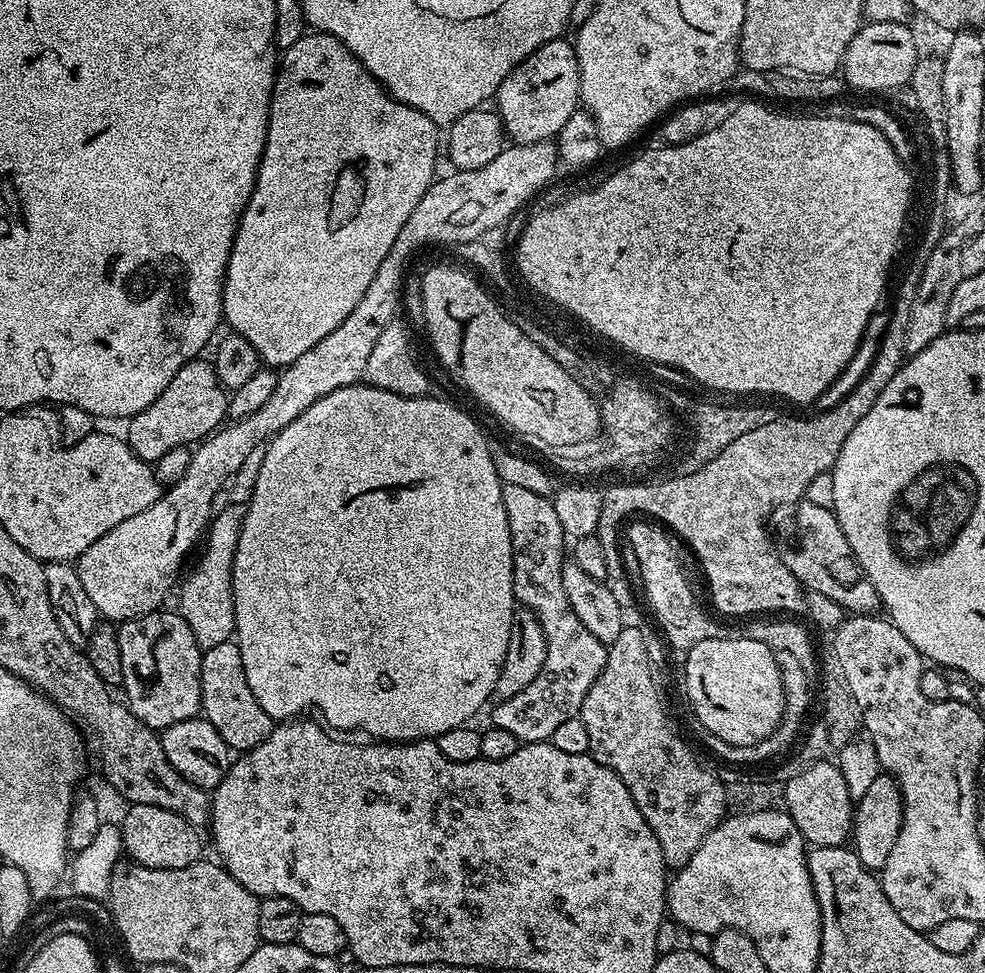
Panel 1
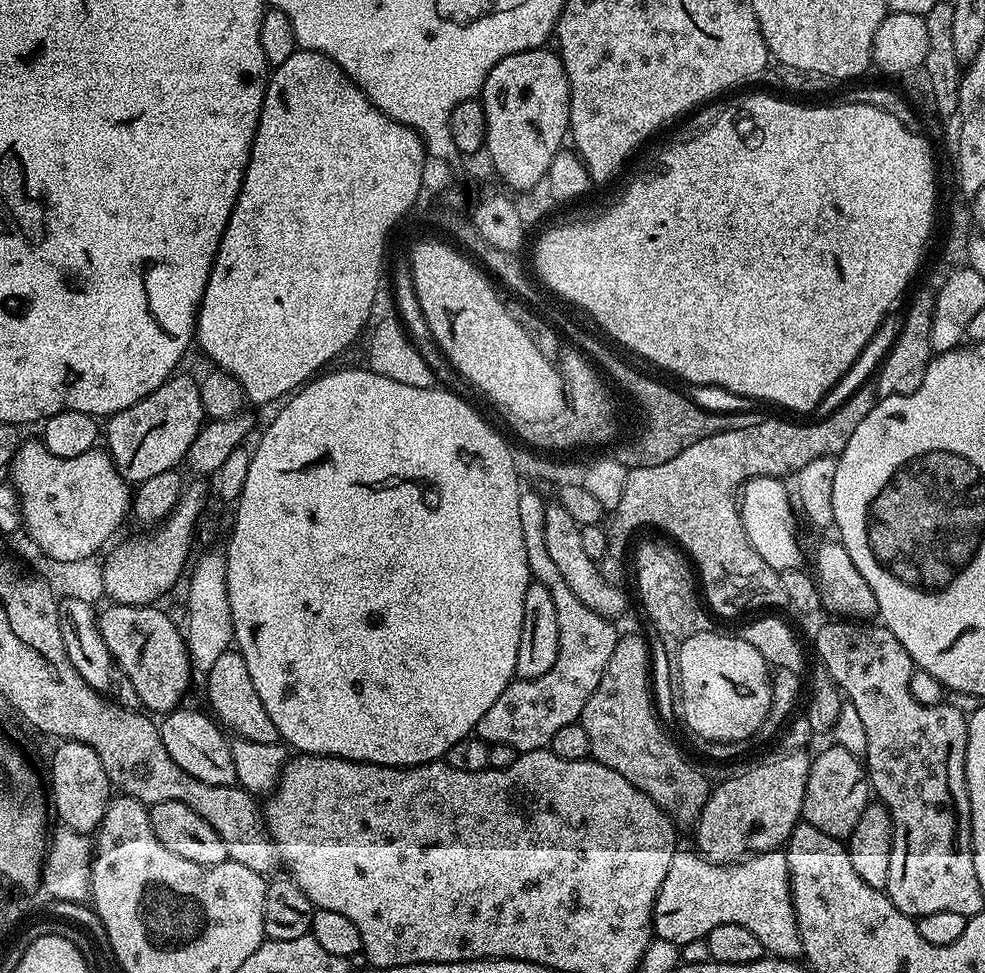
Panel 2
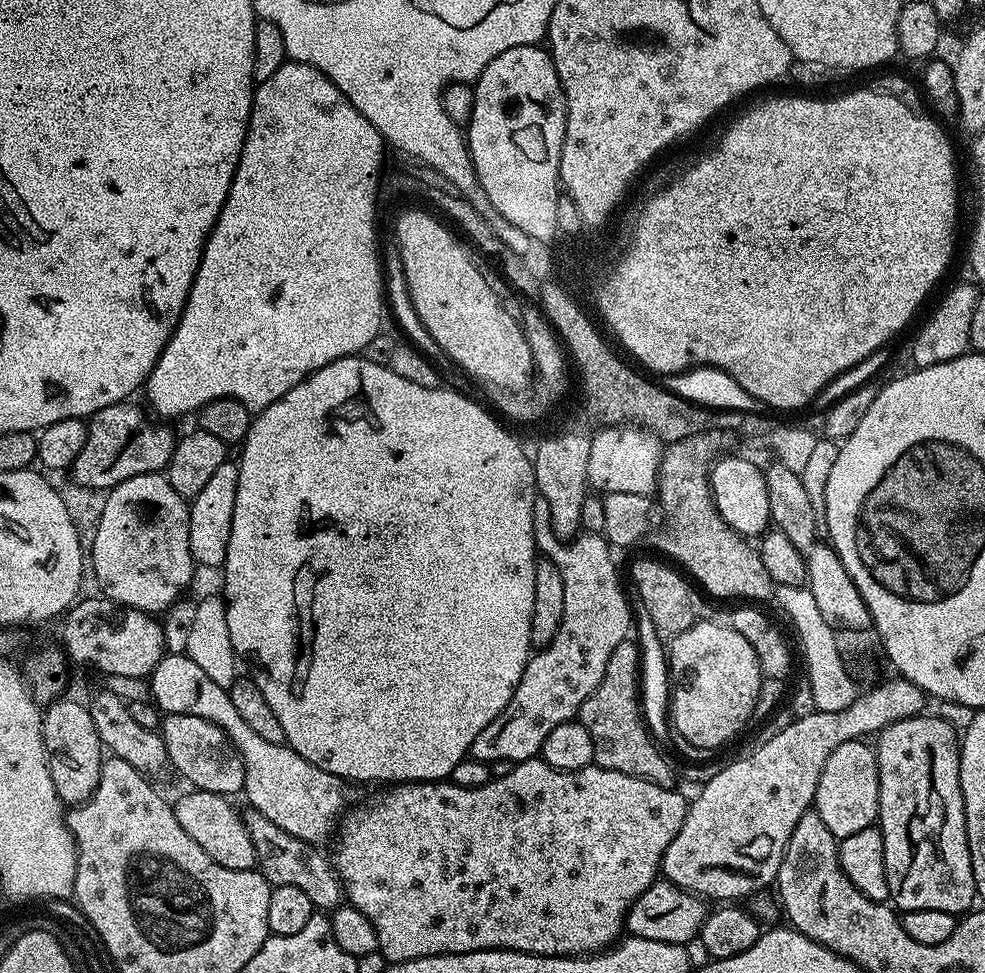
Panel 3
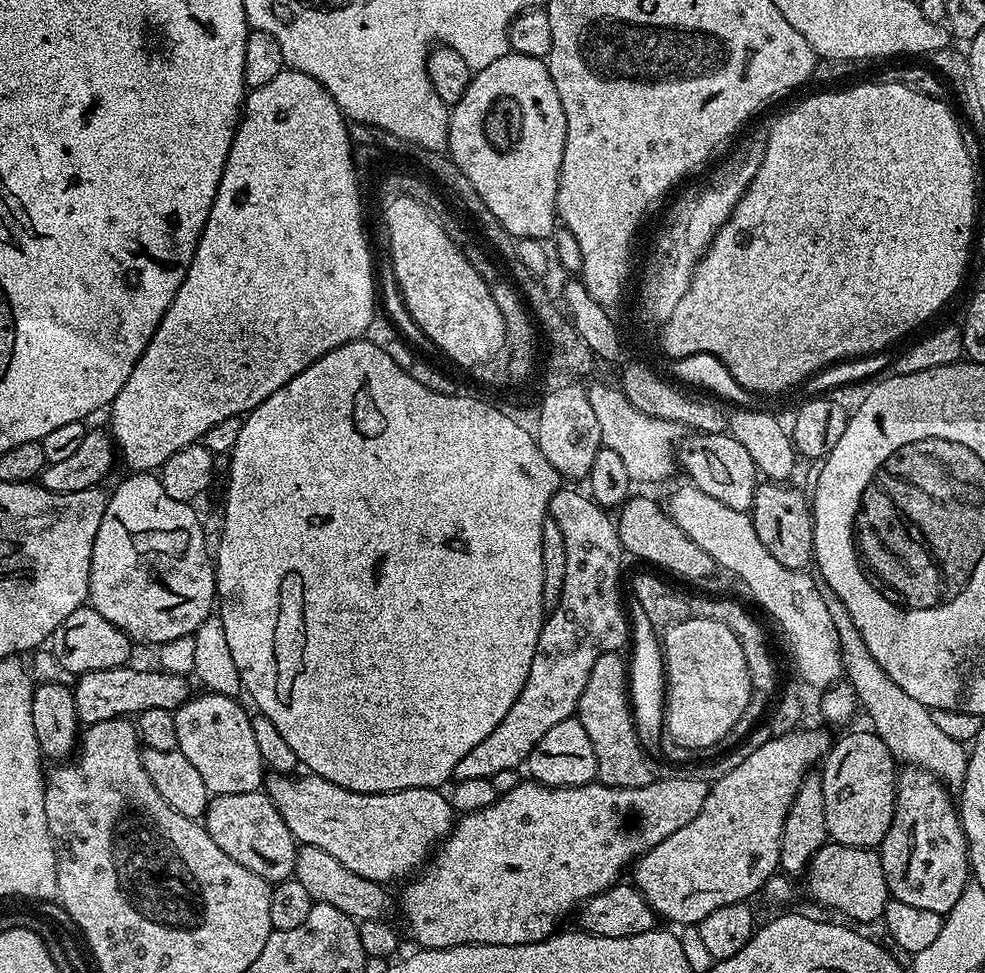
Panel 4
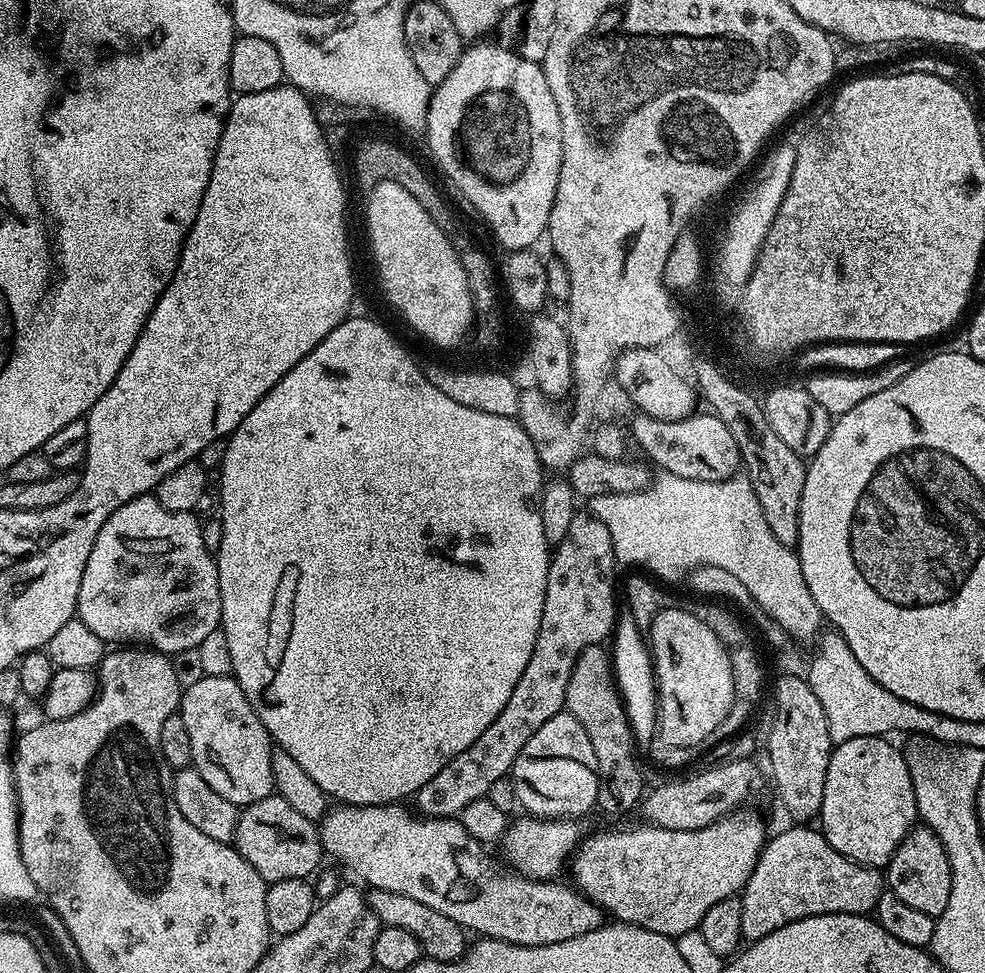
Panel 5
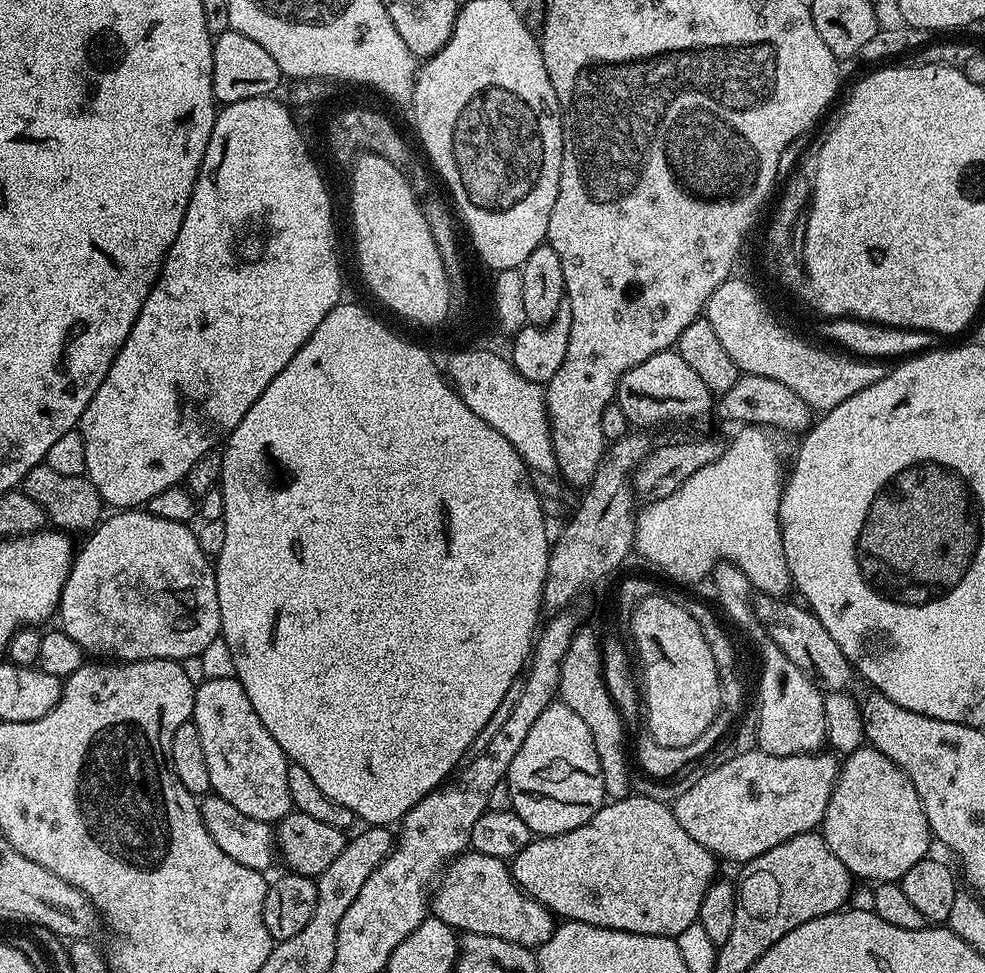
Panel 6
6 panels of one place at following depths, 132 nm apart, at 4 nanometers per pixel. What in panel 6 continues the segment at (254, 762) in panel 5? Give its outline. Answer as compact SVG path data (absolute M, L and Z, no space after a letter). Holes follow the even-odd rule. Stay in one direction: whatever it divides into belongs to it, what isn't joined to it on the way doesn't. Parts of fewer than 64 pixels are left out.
M214 678L195 685L196 697L191 723L198 726L198 735L202 737L202 751L206 753L206 767L210 770L211 791L215 795L226 798L230 806L242 810L242 814L250 814L250 818L278 822L287 812L293 811L290 798L290 782L288 781L288 755L274 742L270 730L262 726L262 718L250 706L250 698L246 698L246 690L235 678Z

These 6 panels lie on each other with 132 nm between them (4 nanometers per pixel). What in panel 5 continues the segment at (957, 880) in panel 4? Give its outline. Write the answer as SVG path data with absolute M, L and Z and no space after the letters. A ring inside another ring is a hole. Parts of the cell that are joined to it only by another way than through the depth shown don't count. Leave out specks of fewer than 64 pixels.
M926 826L913 827L908 837L900 843L892 860L886 866L886 884L902 902L923 910L925 914L938 917L946 910L946 902L950 898L950 862L946 858L946 850L942 850L942 842Z

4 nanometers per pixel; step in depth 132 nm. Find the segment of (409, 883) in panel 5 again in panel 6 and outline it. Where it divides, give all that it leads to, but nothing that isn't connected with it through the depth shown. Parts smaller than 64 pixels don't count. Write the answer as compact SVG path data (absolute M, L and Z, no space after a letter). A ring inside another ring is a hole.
M465 850L443 872L439 877L440 885L438 880L430 896L430 912L461 933L490 934L535 949L556 931L557 921L551 910L524 893L514 882L511 867L505 861L490 854Z

